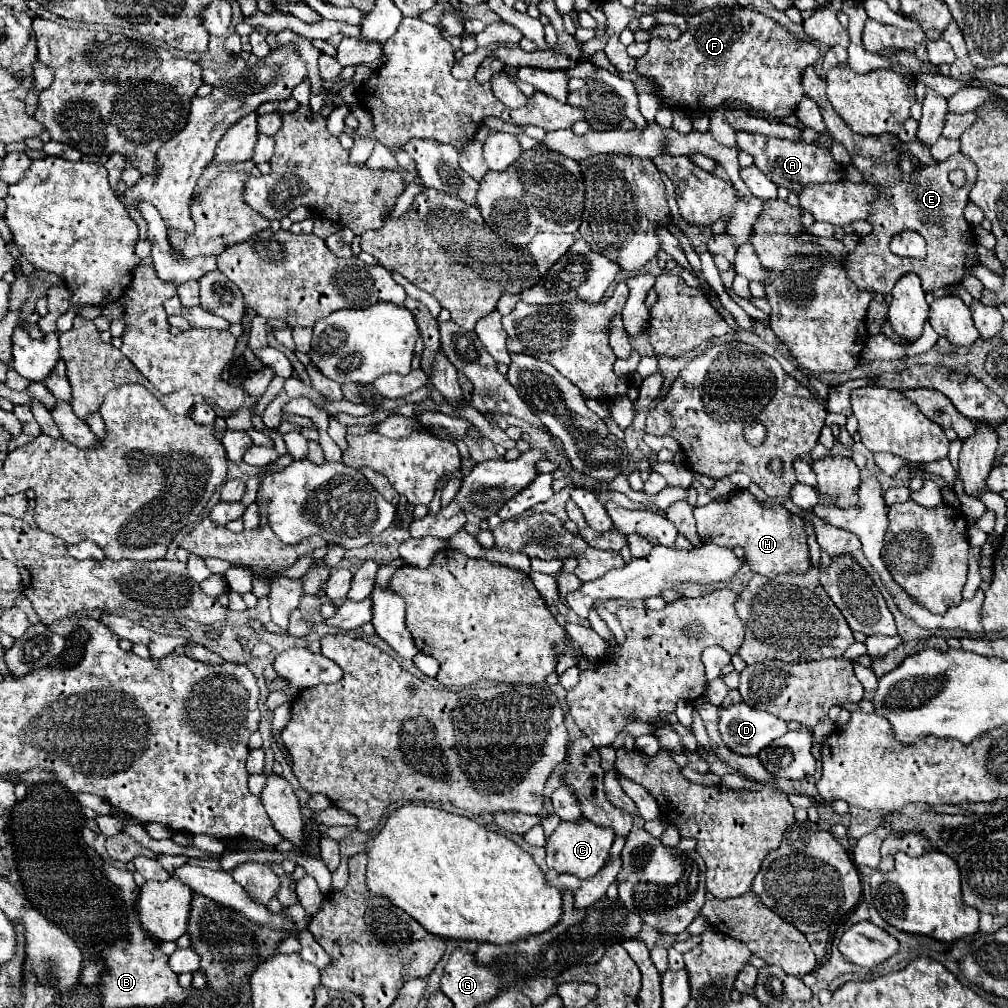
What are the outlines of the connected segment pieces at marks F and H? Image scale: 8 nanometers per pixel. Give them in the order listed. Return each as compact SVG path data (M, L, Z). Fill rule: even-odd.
M715 6L715 10L701 10L689 16L687 32L681 34L677 42L653 38L645 56L637 60L637 72L655 82L655 94L663 98L671 108L685 108L689 116L703 114L701 110L711 110L721 106L725 100L747 102L755 110L769 112L779 118L793 116L797 104L803 100L801 76L807 66L813 66L821 56L815 42L803 42L795 34L787 32L773 18L747 6Z
M737 490L725 500L713 500L707 506L695 508L695 516L701 544L715 542L717 546L727 548L741 546L747 564L755 574L773 578L781 572L808 570L811 566L803 520L775 500L759 502L749 494L749 490Z

